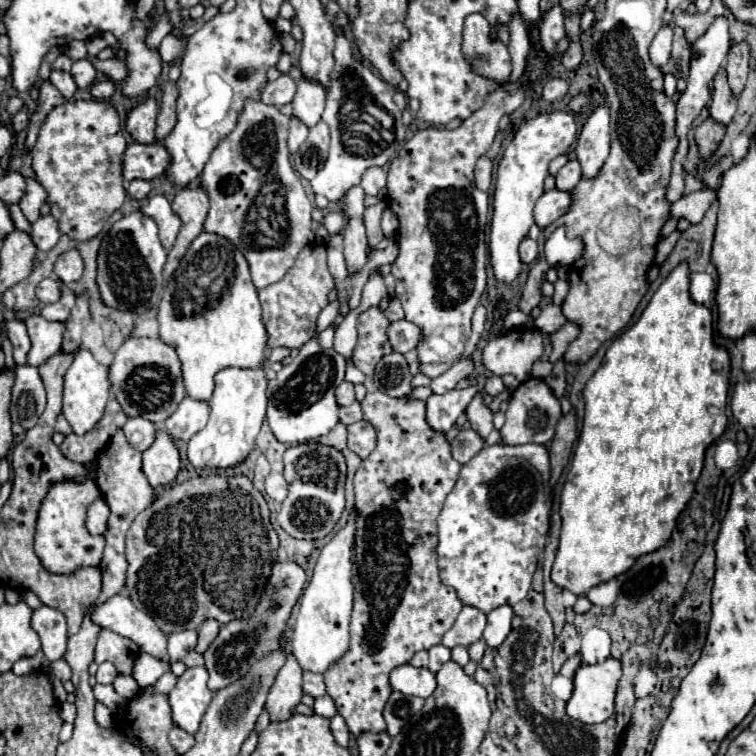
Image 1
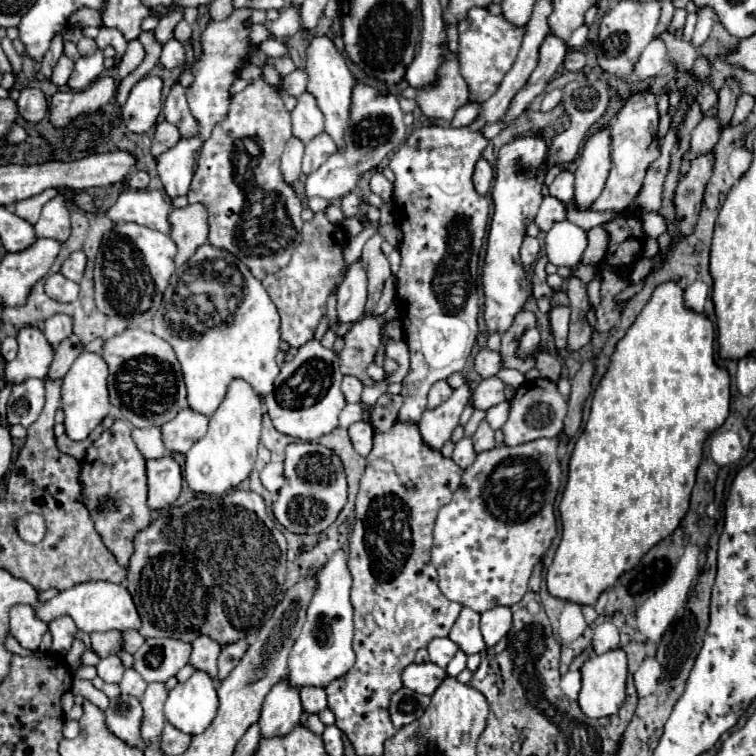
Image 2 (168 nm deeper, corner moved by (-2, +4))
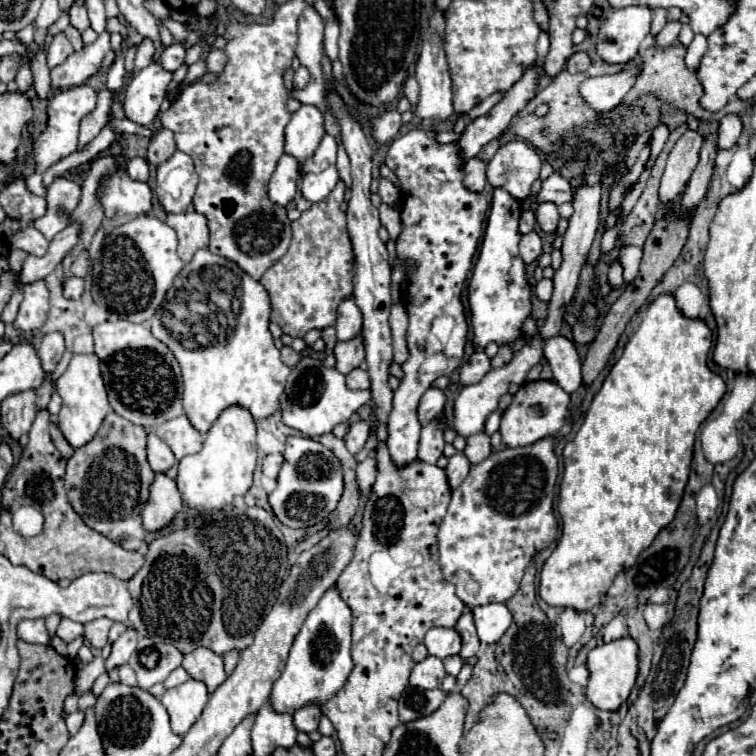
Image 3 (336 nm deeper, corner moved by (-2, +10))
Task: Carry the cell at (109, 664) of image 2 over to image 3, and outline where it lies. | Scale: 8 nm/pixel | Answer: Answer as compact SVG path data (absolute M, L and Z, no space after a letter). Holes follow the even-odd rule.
M128 627L128 629L112 643L112 653L110 653L110 657L106 659L106 669L110 671L112 667L118 667L118 665L128 663L130 655L132 655L134 649L136 649L136 643L138 643L138 633L136 633L132 627Z

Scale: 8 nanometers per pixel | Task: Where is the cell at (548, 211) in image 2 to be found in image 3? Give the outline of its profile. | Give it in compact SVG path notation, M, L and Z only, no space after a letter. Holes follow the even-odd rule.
M542 203L542 205L538 205L538 209L536 209L536 221L538 221L538 225L540 225L542 231L546 231L546 233L556 231L558 221L560 221L558 207L554 203Z

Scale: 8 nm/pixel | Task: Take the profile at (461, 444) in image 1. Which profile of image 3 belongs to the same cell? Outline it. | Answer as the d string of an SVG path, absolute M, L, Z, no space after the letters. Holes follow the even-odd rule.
M456 453L454 457L448 459L448 467L446 467L446 477L448 477L448 485L450 489L458 489L458 485L466 479L470 471L470 463L468 459L464 457L464 453Z

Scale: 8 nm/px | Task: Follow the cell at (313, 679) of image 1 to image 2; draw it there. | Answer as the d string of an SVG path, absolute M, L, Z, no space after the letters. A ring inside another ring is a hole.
M302 687L302 709L308 713L320 713L326 709L326 691L322 687Z

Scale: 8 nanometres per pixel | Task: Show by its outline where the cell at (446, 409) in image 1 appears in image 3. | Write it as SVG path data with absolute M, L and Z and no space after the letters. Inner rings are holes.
M430 421L426 427L422 427L422 437L420 437L420 451L418 459L424 463L436 465L436 461L442 457L444 449L444 425L440 421Z

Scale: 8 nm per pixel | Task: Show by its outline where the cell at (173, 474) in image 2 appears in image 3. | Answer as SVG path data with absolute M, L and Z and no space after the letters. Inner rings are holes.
M158 473L152 487L148 505L142 511L142 525L146 531L160 531L170 525L182 511L182 499L174 479Z

